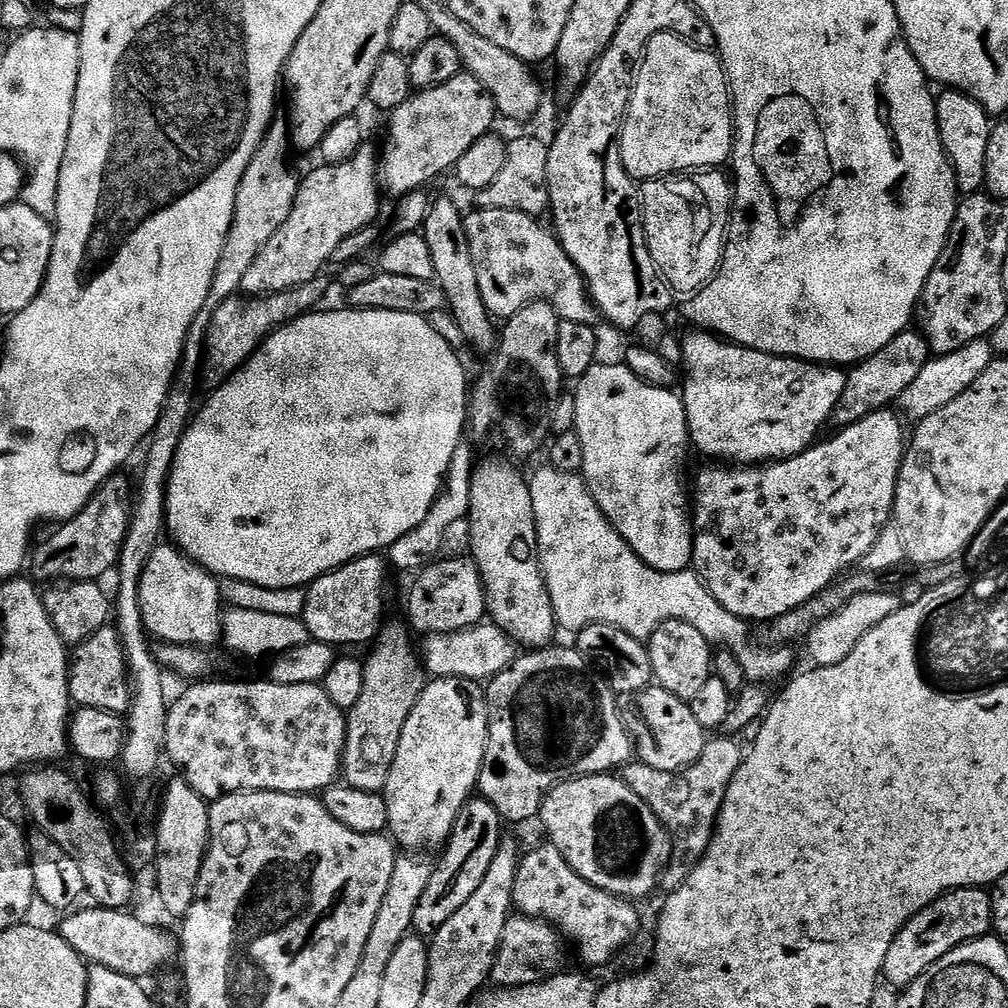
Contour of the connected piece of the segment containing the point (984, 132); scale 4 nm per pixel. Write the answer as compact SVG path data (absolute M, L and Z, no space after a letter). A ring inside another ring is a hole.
M944 90L941 93L936 96L936 117L942 146L956 175L956 187L964 194L979 192L984 188L986 146L992 137L993 121L988 111L964 92Z

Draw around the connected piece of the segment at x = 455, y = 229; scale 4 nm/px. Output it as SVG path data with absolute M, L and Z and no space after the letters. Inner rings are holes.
M440 196L431 201L428 213L424 219L422 235L426 246L430 246L430 258L434 258L434 280L444 291L447 309L451 312L460 332L477 348L485 354L491 353L498 343L498 328L495 328L492 313L486 310L486 302L482 302L482 290L478 290L478 270L474 270L474 254L470 254L470 238L466 238L466 226L464 225L465 213L448 196Z

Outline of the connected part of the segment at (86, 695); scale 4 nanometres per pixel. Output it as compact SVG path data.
M115 627L98 630L94 638L75 649L70 660L70 691L81 708L97 708L107 712L127 713L130 708L130 673L124 646Z

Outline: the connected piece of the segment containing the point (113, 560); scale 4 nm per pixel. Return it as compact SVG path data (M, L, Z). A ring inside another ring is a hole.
M117 474L104 484L98 495L75 519L61 523L53 534L52 553L44 560L44 576L48 582L69 580L99 581L120 562L134 507L134 484Z

